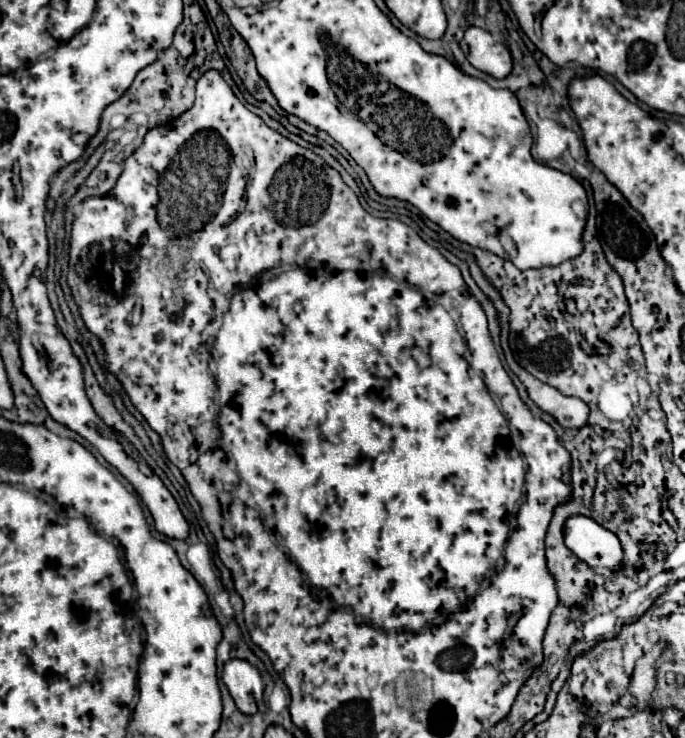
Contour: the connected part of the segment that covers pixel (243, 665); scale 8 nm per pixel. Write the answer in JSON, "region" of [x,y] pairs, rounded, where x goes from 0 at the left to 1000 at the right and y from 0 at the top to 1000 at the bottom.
{"region":[[[359,894],[330,897],[324,921],[333,930],[336,943],[342,946],[342,951],[353,967],[377,965],[377,951],[382,949],[385,924],[382,924],[377,908],[365,897],[359,897]]]}

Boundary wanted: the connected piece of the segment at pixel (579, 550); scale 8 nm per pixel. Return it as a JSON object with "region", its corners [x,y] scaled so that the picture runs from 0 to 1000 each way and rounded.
{"region":[[[835,699],[823,710],[826,740],[861,770],[908,770],[908,740],[896,721],[879,715],[858,699]]]}

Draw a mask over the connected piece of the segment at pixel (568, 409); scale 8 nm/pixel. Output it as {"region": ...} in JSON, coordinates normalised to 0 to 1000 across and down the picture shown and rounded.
{"region":[[[747,480],[739,482],[747,504],[765,518],[774,539],[780,542],[782,550],[788,550],[794,558],[800,558],[803,564],[812,566],[812,572],[820,580],[850,580],[858,569],[858,558],[861,553],[847,542],[847,539],[835,539],[835,537],[823,537],[820,531],[815,531],[812,526],[788,518],[785,512],[774,509],[750,485]]]}

